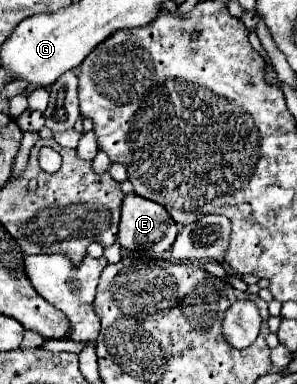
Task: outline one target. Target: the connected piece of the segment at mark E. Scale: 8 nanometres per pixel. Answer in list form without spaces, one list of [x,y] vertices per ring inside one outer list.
[[[130,193],[124,197],[122,221],[120,221],[120,233],[118,233],[118,243],[124,249],[150,251],[154,255],[162,255],[172,247],[176,235],[178,235],[178,225],[174,223],[174,219],[168,215],[168,211],[162,205],[148,201],[136,193]]]

